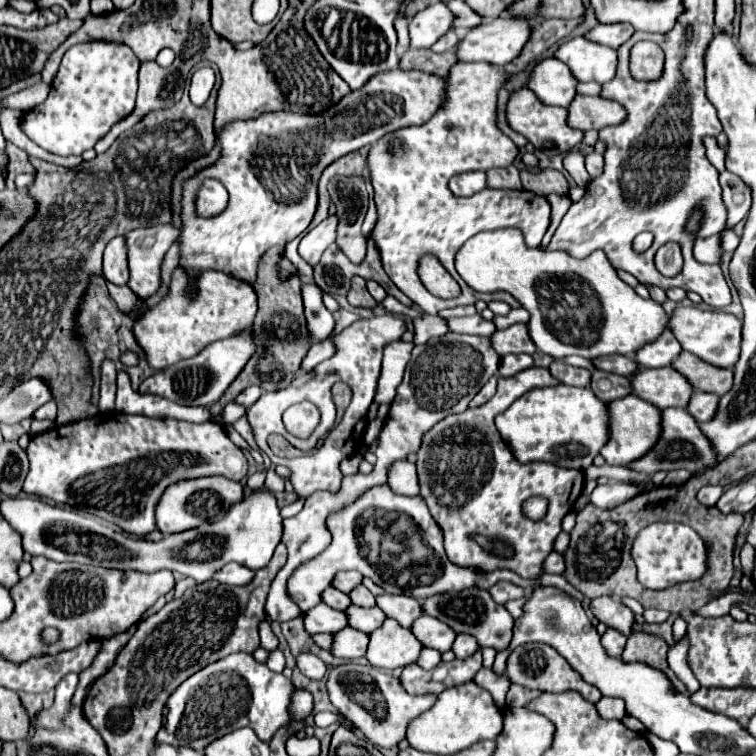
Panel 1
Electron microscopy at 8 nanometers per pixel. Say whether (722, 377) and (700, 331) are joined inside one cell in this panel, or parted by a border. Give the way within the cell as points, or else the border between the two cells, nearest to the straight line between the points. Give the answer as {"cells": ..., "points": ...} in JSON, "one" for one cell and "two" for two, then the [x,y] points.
{"cells":"two","points":[[683,351],[689,351],[690,353],[696,354],[699,358],[704,359],[705,362],[713,363],[715,366],[718,367],[732,367]]}

